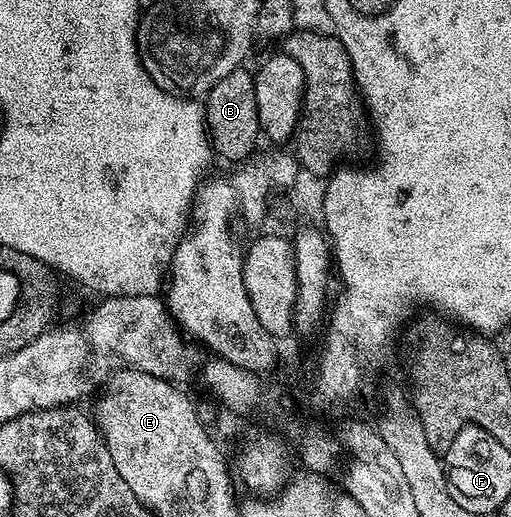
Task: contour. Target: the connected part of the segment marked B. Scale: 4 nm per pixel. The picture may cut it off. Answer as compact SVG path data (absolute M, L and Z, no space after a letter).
M242 68L223 76L223 80L219 80L219 84L215 84L215 88L211 88L203 98L209 145L218 159L226 158L232 164L240 164L252 158L258 149L257 138L262 137L259 108L255 104L253 74L247 70Z

